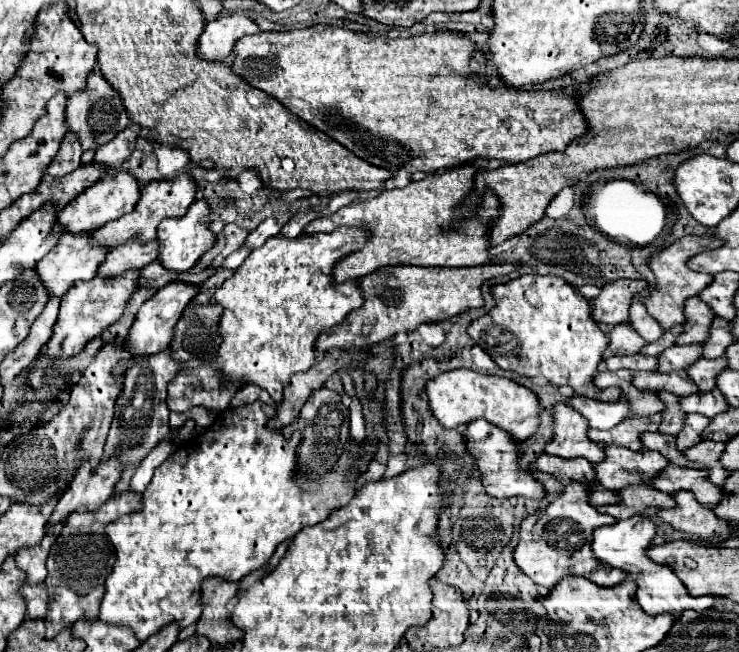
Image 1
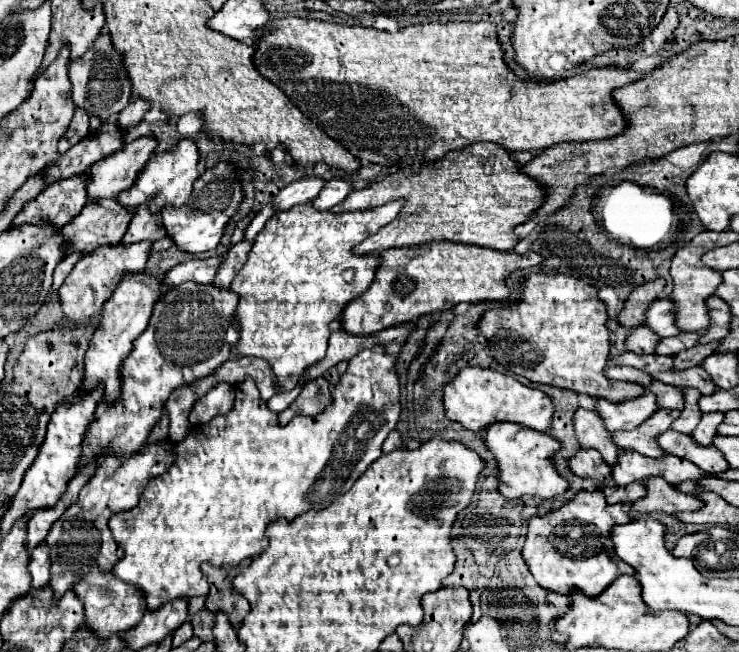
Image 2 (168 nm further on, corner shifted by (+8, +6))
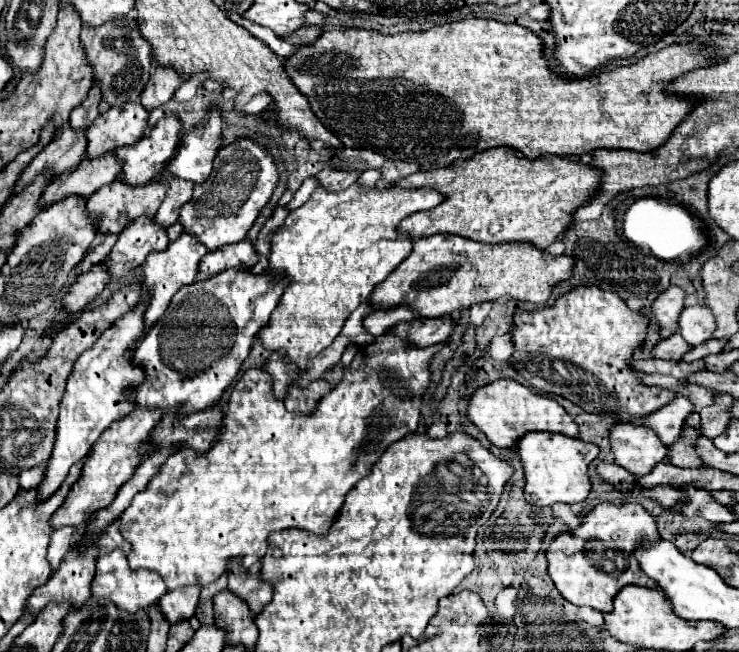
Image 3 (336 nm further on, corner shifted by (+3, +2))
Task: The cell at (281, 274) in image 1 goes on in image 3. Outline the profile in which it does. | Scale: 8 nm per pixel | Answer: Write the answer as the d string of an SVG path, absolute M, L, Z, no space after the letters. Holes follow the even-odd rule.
M352 184L342 192L328 192L326 188L318 188L306 204L292 210L286 222L274 232L272 240L272 256L268 272L276 272L288 278L288 288L270 318L270 324L258 334L258 340L268 350L284 350L290 362L294 362L300 370L306 370L308 358L316 358L322 350L326 350L334 338L340 334L346 318L372 294L372 290L386 280L386 276L410 254L412 238L398 232L400 222L418 212L434 208L442 202L442 194L432 188L364 188L360 184Z

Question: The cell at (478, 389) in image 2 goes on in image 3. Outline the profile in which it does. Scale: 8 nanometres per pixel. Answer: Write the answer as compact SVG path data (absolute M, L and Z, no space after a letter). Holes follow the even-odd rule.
M496 380L484 388L478 388L470 398L468 418L498 448L516 448L518 440L528 432L558 432L572 438L578 436L576 422L556 400L544 394L534 394L530 388L514 380Z

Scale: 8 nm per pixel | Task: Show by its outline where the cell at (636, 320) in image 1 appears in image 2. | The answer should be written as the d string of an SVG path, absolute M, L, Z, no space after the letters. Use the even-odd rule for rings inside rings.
M669 298L653 300L645 310L645 326L651 328L657 336L677 336L679 328L673 320L673 304Z

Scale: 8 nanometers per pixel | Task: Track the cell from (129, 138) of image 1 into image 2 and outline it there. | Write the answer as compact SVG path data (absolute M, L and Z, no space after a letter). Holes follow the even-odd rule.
M133 100L129 102L129 106L125 110L121 110L119 118L117 118L117 126L121 132L129 132L133 126L137 126L143 118L143 114L149 110L149 104L145 104L145 100Z

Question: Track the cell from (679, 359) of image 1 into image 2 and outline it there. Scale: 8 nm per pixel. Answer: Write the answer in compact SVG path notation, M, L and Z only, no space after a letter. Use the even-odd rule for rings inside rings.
M709 342L709 344L697 344L697 346L693 346L693 348L687 348L687 350L683 350L683 352L677 352L675 356L673 356L673 370L687 370L687 368L691 368L691 366L697 366L699 362L703 362L709 354L713 354L713 350L717 348L717 342Z

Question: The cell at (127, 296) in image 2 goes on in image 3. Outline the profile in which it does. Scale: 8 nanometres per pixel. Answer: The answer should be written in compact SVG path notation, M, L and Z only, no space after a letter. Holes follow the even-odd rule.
M180 234L174 242L168 244L166 250L162 252L152 252L146 258L146 264L142 266L142 286L144 290L150 294L150 306L144 314L144 322L146 322L146 330L150 328L150 324L154 324L154 320L158 320L158 316L162 316L162 312L168 308L172 296L188 284L196 282L198 276L198 266L202 256L208 252L208 248L204 244L198 242L198 238L188 236L188 234Z

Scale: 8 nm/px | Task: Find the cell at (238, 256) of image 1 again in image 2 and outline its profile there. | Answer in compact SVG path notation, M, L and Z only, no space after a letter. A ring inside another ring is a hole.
M267 204L259 214L255 214L255 218L251 220L251 224L249 224L249 228L245 230L245 240L251 240L251 238L255 238L261 230L263 230L263 226L265 226L265 222L269 220L273 216L273 206L271 204Z

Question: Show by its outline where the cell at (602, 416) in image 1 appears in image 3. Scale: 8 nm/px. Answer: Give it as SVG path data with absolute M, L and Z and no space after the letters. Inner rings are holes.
M678 396L674 404L668 404L666 408L660 408L660 412L654 412L654 416L646 416L644 426L652 428L664 444L676 444L682 436L686 418L694 412L692 402L686 396Z

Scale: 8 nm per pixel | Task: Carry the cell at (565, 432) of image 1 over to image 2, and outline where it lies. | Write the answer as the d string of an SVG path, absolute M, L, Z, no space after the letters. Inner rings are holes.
M579 408L573 414L575 438L583 448L595 448L607 464L613 464L619 448L609 440L609 430L603 426L603 420L593 412Z

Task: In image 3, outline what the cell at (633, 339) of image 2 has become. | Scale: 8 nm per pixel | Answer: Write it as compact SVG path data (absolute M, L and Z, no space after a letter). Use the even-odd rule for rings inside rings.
M672 334L652 350L652 356L664 358L664 360L682 360L682 356L686 354L686 348L692 348L692 346L680 334Z

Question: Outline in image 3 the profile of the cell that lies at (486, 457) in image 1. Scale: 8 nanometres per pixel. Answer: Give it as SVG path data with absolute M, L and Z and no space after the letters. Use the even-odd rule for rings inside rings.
M530 432L518 442L518 452L526 474L524 496L530 504L536 506L552 506L556 502L574 504L584 502L588 498L592 488L588 478L588 466L600 454L600 448L596 444L562 434Z

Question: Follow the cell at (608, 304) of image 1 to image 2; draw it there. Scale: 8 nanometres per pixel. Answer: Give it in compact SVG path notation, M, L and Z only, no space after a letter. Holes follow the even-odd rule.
M657 278L651 282L645 282L641 286L637 286L629 298L623 302L623 310L619 312L619 324L625 328L633 328L643 324L645 320L645 304L649 304L649 300L659 298L659 292L663 290L665 280Z

